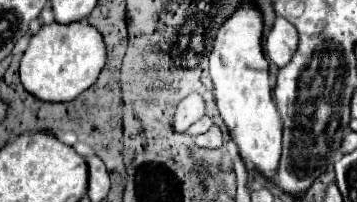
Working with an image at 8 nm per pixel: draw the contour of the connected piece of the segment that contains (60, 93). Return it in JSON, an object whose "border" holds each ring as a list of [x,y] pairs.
{"border":[[[85,21],[73,23],[51,23],[43,25],[29,41],[27,51],[21,59],[19,77],[23,87],[43,101],[73,101],[85,89],[89,89],[107,61],[105,41],[99,29]]]}

